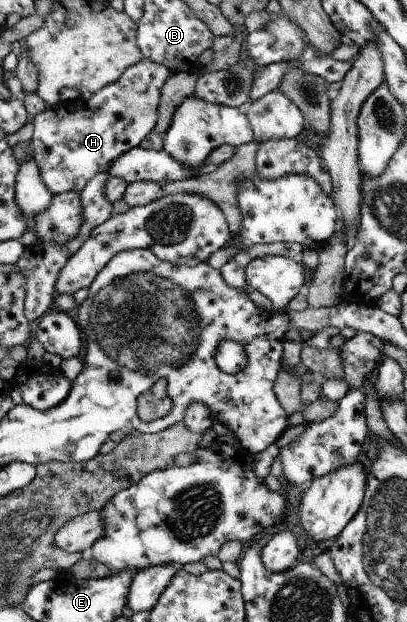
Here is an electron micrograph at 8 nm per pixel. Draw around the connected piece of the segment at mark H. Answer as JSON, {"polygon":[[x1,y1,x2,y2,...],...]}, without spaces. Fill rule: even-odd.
{"polygon":[[142,58,138,60,138,64,128,66,118,80,108,84,102,90,89,94,86,98,60,100,58,104,40,112,32,122,34,134,30,140,30,147,33,149,34,160,38,164,38,170,46,188,54,195,72,191,78,191,80,194,86,184,96,174,102,173,110,162,116,160,124,152,140,147,140,143,158,122,157,110,160,104,160,94,162,94,161,88,171,73,168,67]]}

